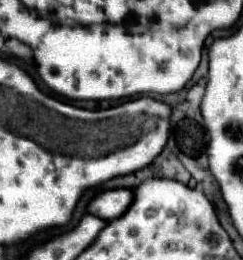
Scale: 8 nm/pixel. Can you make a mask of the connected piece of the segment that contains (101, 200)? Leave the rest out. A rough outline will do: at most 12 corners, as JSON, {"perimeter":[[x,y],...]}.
{"perimeter":[[127,188],[99,192],[89,212],[115,220],[127,212],[133,192]]}

